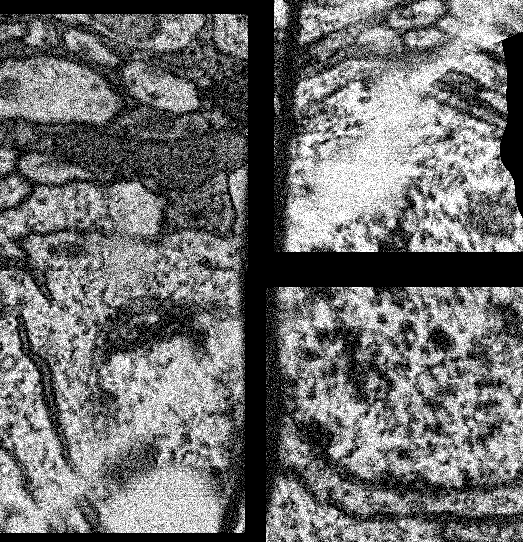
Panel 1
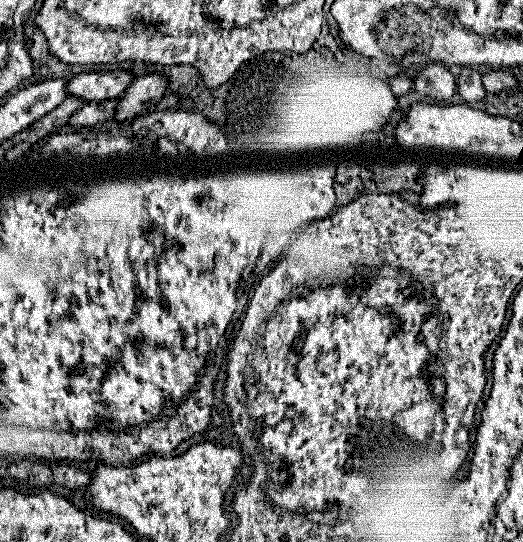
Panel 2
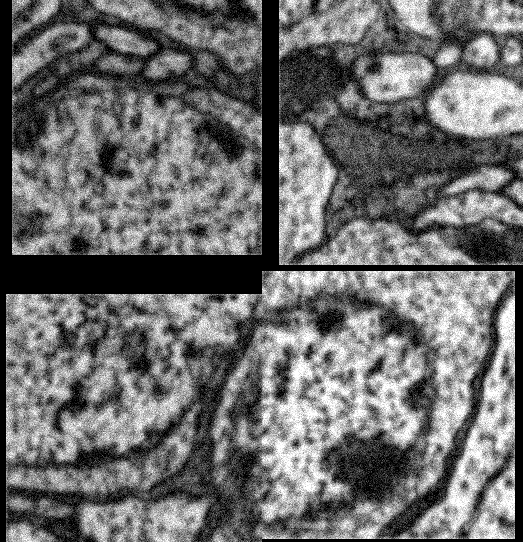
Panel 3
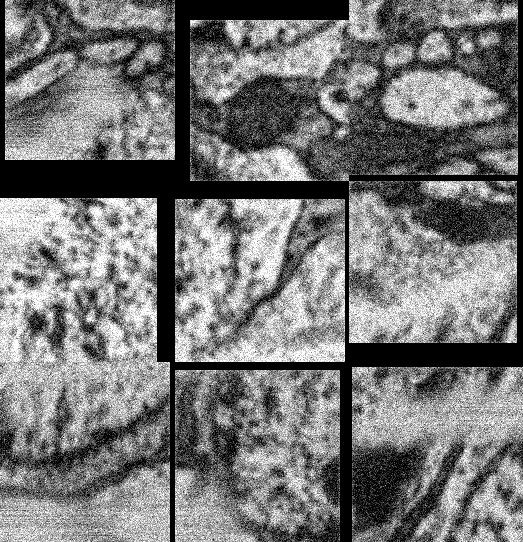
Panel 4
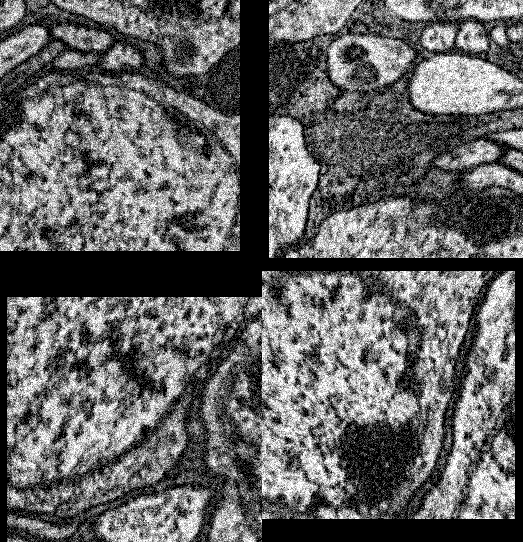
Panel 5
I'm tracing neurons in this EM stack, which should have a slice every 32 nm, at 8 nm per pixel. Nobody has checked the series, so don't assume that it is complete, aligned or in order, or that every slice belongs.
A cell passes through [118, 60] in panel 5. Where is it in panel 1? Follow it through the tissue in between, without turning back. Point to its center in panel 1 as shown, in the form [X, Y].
[384, 42]

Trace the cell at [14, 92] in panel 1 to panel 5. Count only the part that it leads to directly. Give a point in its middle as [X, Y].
[448, 84]

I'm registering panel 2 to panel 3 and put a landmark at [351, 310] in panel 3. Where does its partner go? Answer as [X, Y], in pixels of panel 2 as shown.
[380, 272]

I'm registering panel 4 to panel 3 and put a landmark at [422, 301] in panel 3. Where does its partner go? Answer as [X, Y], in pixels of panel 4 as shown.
[415, 279]

